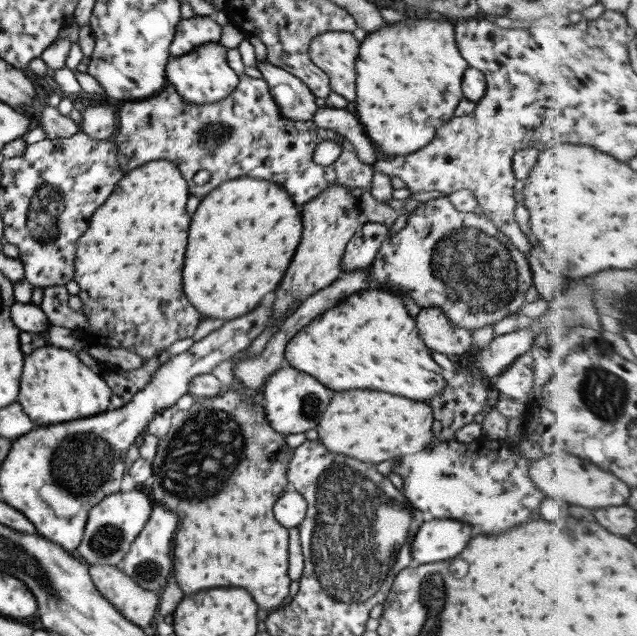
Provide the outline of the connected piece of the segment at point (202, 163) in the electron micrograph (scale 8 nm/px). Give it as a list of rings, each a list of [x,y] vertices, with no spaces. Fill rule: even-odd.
[[[239,76],[237,87],[215,103],[201,104],[185,101],[167,83],[156,94],[141,98],[137,101],[123,101],[115,104],[117,135],[111,137],[116,147],[117,163],[119,169],[125,174],[130,169],[143,165],[148,161],[165,160],[177,166],[181,177],[187,181],[187,189],[195,197],[203,197],[221,181],[242,177],[254,177],[280,185],[300,208],[306,201],[315,197],[320,191],[333,184],[347,186],[349,189],[360,187],[367,189],[372,178],[372,166],[361,163],[354,147],[345,138],[341,138],[333,130],[318,128],[311,120],[291,121],[285,119],[273,101],[270,89],[263,78]],[[321,141],[334,141],[340,145],[338,158],[329,165],[313,163],[312,155],[315,146]],[[199,169],[209,171],[210,178],[205,185],[193,185],[191,177]]]

